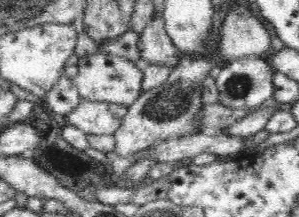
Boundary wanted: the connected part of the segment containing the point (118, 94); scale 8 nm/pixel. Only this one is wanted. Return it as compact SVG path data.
M107 52L81 57L78 60L78 74L73 78L79 89L79 95L85 100L110 102L131 106L142 92L143 71L132 60L115 56Z

